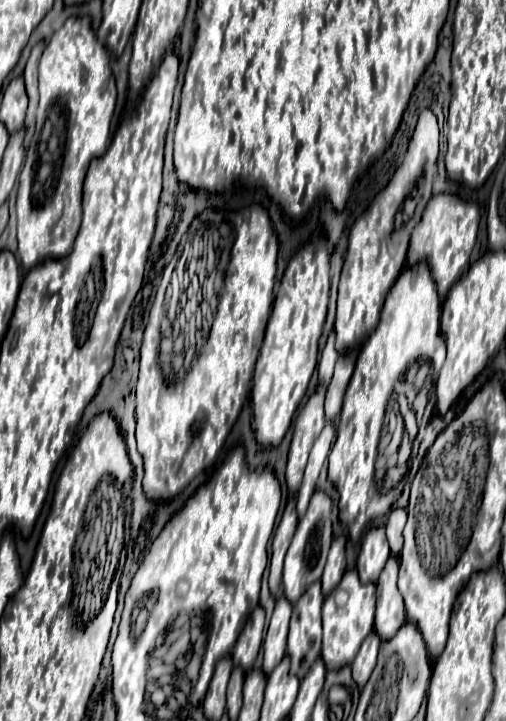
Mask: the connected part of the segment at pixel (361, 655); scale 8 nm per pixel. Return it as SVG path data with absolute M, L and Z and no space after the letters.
M370 633L366 641L362 643L356 659L352 661L352 679L358 683L358 687L364 687L374 665L376 665L376 655L380 647L380 637L376 633Z

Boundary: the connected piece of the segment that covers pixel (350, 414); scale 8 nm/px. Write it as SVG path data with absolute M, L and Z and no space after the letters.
M426 261L406 267L394 283L394 289L390 289L390 297L386 297L378 327L359 350L354 375L344 395L340 423L336 428L336 441L328 457L328 477L340 493L340 521L348 525L352 541L360 539L366 521L384 517L402 493L402 483L374 483L374 461L384 409L394 393L394 385L402 379L410 365L414 365L420 357L432 361L432 365L440 365L440 361L445 360L446 345L440 323L441 299L436 293L430 267L426 265Z

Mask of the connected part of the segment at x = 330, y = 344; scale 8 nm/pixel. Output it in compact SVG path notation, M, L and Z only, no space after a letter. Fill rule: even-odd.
M330 333L330 335L328 335L328 341L326 341L326 347L322 349L322 353L320 353L320 361L318 361L320 381L322 381L324 385L330 383L330 377L332 377L332 371L334 371L336 357L338 357L338 351L334 349L334 333Z

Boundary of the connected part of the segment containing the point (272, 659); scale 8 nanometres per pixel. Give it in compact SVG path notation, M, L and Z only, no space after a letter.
M278 597L276 599L276 607L264 637L264 673L268 675L278 661L284 657L286 653L286 635L288 635L288 621L292 615L292 603L286 601L286 597Z

